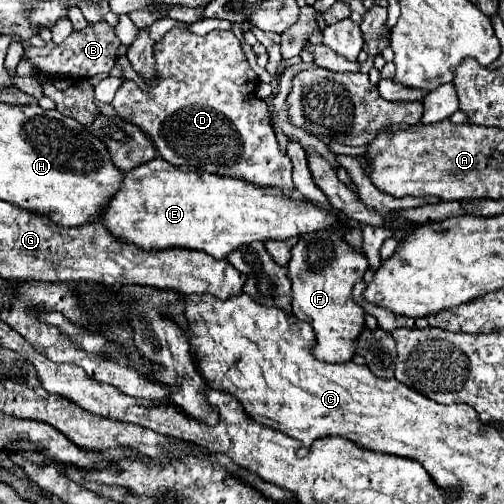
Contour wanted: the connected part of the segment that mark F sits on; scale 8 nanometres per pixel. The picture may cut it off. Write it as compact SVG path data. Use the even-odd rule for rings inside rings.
M314 231L298 239L270 241L266 251L280 265L286 265L288 259L288 277L292 281L292 309L294 315L302 321L308 321L316 333L314 355L320 361L350 361L354 355L354 339L364 327L364 309L354 303L352 289L364 277L368 261L362 253L352 249L338 231ZM292 249L292 257L290 257Z

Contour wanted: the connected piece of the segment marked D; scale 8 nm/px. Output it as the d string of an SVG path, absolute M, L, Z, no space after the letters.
M174 27L154 43L154 59L156 59L156 79L146 81L146 89L136 85L136 81L126 79L116 97L112 99L112 107L116 115L132 121L142 131L150 135L162 159L172 165L188 165L202 171L210 171L216 175L226 175L234 179L248 179L258 187L278 187L282 195L296 197L296 187L292 183L292 161L280 149L276 133L270 123L268 105L254 97L258 89L258 75L248 65L248 59L242 51L242 43L232 31L210 31L208 35L194 35L188 29Z

